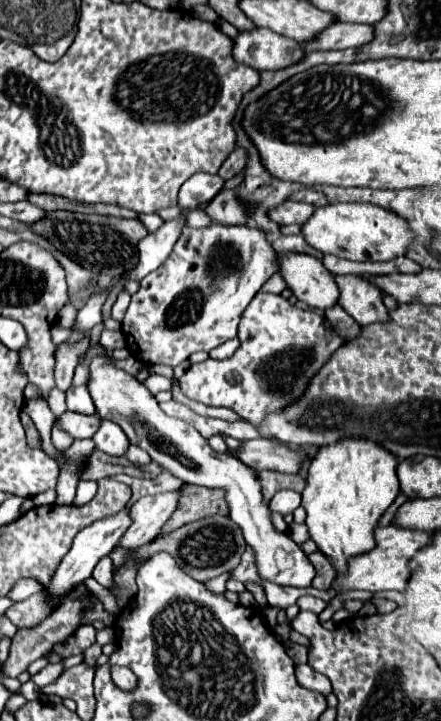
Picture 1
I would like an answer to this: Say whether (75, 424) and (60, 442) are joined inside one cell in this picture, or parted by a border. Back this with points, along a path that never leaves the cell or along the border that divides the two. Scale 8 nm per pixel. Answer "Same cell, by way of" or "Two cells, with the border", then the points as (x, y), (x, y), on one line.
Two cells, with the border (55, 425), (61, 426), (65, 431), (68, 431), (74, 437), (74, 439)

